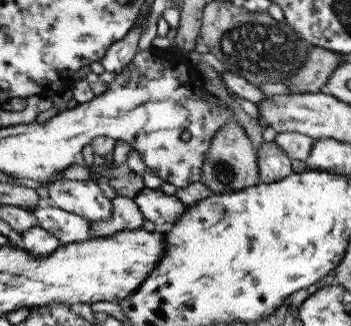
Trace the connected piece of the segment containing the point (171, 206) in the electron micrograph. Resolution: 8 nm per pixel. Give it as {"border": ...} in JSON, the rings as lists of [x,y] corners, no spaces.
{"border":[[[145,188],[135,199],[146,219],[155,225],[175,225],[189,208],[179,196],[167,195],[161,189]]]}

